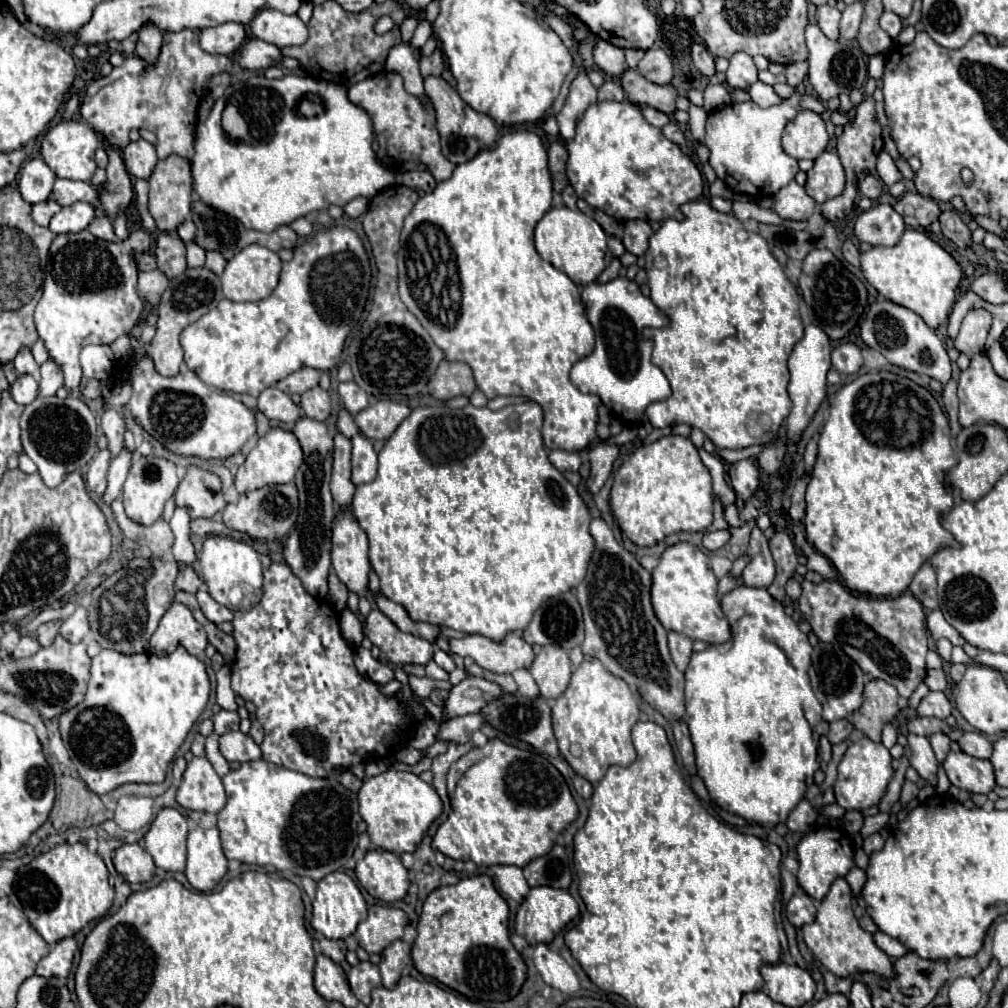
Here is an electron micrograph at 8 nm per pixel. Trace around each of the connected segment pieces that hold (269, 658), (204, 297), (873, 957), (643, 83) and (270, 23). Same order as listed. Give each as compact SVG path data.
M272 564L270 568L264 570L264 596L262 600L250 610L250 612L234 612L234 640L236 640L236 662L232 666L232 690L236 692L236 696L252 702L256 706L256 718L264 728L264 742L260 744L262 748L262 758L268 762L274 762L278 766L286 766L290 770L298 770L306 776L318 776L318 778L328 778L334 768L350 768L354 764L364 762L368 756L384 756L390 750L390 744L398 742L396 730L408 724L408 716L404 712L404 708L398 704L398 700L394 696L384 696L380 694L378 686L374 682L370 682L368 678L362 678L362 674L358 674L356 666L354 666L354 650L352 646L342 638L340 634L340 626L338 626L338 616L334 614L334 610L330 606L326 606L324 602L312 598L310 594L306 594L302 582L290 572L290 568L286 564Z
M200 266L200 268L188 268L186 272L182 272L180 276L176 276L174 280L170 280L168 288L164 290L162 294L162 300L160 300L160 308L158 308L158 324L156 324L156 336L148 348L148 354L152 356L154 360L154 366L156 370L162 374L162 376L174 376L178 374L180 366L182 366L182 358L184 358L184 352L182 352L182 346L178 342L178 336L180 332L196 322L200 316L204 316L206 312L214 310L214 306L218 306L218 302L224 298L222 294L222 284L220 284L220 278L208 270L206 266Z
M836 878L832 882L830 892L818 906L816 920L802 926L804 942L812 950L812 954L836 976L848 976L854 972L876 972L882 976L894 976L892 962L886 952L882 952L876 942L872 940L872 934L860 928L852 908L850 908L852 890L844 878Z
M626 70L626 74L622 76L622 88L626 90L626 96L632 104L652 106L664 114L674 114L676 110L678 92L672 84L660 86L660 84L646 80L634 70Z
M278 10L258 12L250 22L250 30L256 38L276 44L278 48L298 46L308 38L306 24L298 16L288 16Z

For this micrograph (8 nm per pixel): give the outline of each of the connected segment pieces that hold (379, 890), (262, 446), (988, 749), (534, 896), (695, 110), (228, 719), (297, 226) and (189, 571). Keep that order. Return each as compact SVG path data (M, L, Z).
M368 850L354 872L362 888L384 902L402 900L410 886L408 870L402 866L400 856L388 850Z
M270 428L266 436L258 438L258 444L248 452L246 462L238 468L234 486L238 492L248 492L248 490L258 490L268 484L286 484L294 480L296 470L302 464L302 448L298 438L284 428Z
M964 732L958 740L960 750L974 756L974 758L990 758L992 756L992 742L980 732Z
M536 886L528 892L524 902L520 904L514 920L514 930L518 936L526 938L530 944L538 944L538 942L550 944L552 938L576 916L578 916L578 904L566 890L558 890L552 886Z
M694 104L690 106L688 114L690 114L690 122L688 122L688 126L690 126L690 132L692 132L694 140L702 142L702 140L704 140L704 124L706 124L706 118L708 118L708 114L706 114L706 110L702 110L702 108L694 106Z
M220 710L218 714L214 714L214 716L212 716L212 722L214 722L214 732L222 736L222 734L226 734L226 732L238 730L238 724L240 724L240 716L238 716L238 712Z
M298 218L290 224L290 228L298 234L298 236L310 236L312 234L312 222L308 222L306 218Z
M184 566L176 578L176 588L178 590L184 590L184 592L190 592L190 594L196 594L198 588L202 586L202 580L198 578L198 574L194 572L194 568L190 566Z

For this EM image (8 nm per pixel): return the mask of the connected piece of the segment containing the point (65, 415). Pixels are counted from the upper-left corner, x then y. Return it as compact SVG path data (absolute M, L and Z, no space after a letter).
M38 396L32 404L24 408L20 428L24 454L28 454L36 462L38 474L48 488L58 486L70 472L86 466L96 454L98 426L94 414L82 398L68 396L60 400L56 396Z

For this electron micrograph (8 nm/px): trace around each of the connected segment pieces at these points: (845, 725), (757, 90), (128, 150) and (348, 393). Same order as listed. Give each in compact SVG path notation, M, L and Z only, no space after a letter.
M844 718L844 720L836 720L830 724L830 732L828 732L828 740L830 744L840 744L844 742L852 732L852 724Z
M760 80L756 84L752 84L752 88L748 92L750 92L752 100L762 108L768 108L768 106L774 106L774 104L780 102L780 96L774 92L774 88L760 82Z
M142 138L136 142L128 142L128 146L122 148L122 158L128 174L134 178L150 178L158 162L154 146Z
M344 382L338 386L338 392L340 392L340 398L344 402L344 408L354 416L358 414L360 410L364 410L368 406L368 396L366 392L354 384L354 382Z

